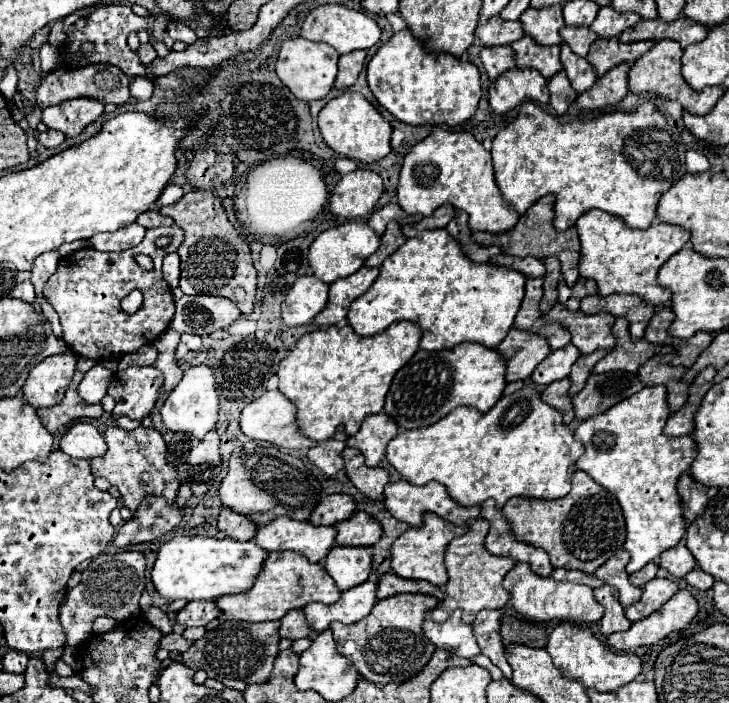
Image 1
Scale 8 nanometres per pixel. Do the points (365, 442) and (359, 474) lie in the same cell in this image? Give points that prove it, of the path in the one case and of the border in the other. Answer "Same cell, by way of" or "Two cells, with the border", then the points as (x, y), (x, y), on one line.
Two cells, with the border (347, 447), (357, 448), (364, 455), (366, 466), (379, 467)

